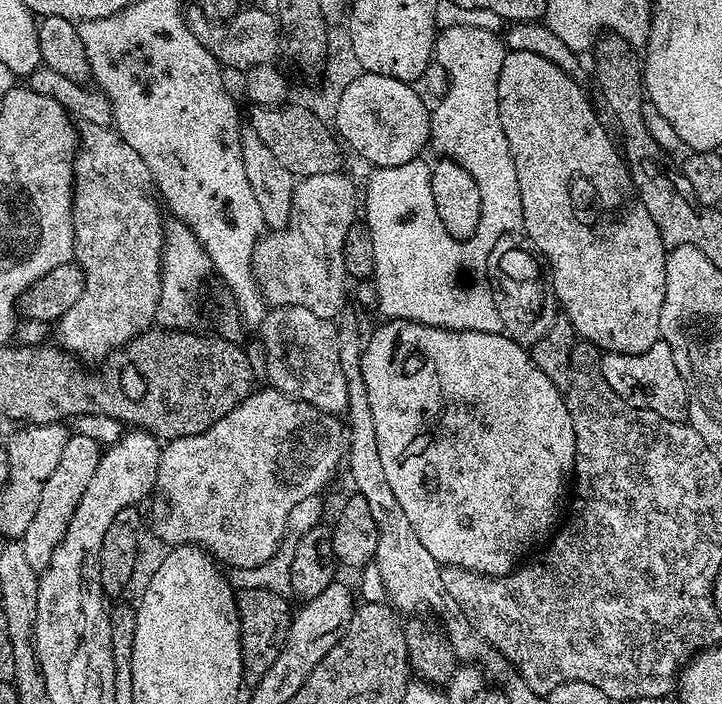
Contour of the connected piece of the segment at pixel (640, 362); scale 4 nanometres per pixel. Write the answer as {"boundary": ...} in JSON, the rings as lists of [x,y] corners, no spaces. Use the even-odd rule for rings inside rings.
{"boundary":[[[657,340],[650,350],[642,350],[638,354],[604,352],[600,357],[600,365],[602,378],[610,382],[610,390],[614,390],[614,394],[626,402],[637,408],[654,410],[654,414],[662,414],[662,418],[683,421],[687,417],[688,387],[674,362],[670,346],[664,340]]]}

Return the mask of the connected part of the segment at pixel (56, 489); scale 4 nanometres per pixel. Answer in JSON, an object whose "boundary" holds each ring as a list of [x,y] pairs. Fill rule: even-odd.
{"boundary":[[[69,435],[68,441],[62,449],[62,456],[58,460],[58,466],[54,467],[54,472],[46,478],[46,482],[42,486],[34,518],[31,519],[19,541],[26,554],[26,562],[37,574],[44,571],[50,562],[53,550],[66,534],[70,518],[82,498],[82,490],[86,490],[86,482],[90,482],[90,478],[94,478],[94,470],[98,466],[101,455],[101,449],[99,446],[97,448],[94,437]]]}

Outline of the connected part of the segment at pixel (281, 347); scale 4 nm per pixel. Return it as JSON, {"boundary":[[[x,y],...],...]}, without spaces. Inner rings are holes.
{"boundary":[[[272,308],[265,311],[264,320],[258,329],[260,340],[264,343],[264,372],[268,375],[267,383],[271,387],[277,388],[282,394],[291,396],[293,400],[301,400],[318,410],[329,414],[344,414],[348,411],[348,395],[346,394],[346,378],[342,374],[342,362],[338,362],[338,346],[336,345],[337,325],[332,320],[318,318],[318,314],[310,314],[310,310],[305,308]]]}

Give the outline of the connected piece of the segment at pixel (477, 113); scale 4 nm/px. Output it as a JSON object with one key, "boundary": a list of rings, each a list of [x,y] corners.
{"boundary":[[[475,23],[470,26],[453,26],[453,28],[445,28],[437,35],[436,46],[434,49],[434,60],[438,65],[444,67],[444,72],[448,75],[448,93],[445,94],[444,100],[450,107],[456,108],[448,116],[448,124],[452,127],[452,132],[456,135],[456,144],[452,140],[448,140],[444,144],[443,155],[459,162],[462,167],[470,174],[470,178],[474,178],[474,182],[478,186],[478,194],[480,195],[480,217],[478,218],[478,226],[476,233],[469,236],[467,240],[457,240],[454,244],[448,244],[448,240],[444,240],[444,244],[436,244],[436,217],[437,216],[420,216],[420,228],[416,228],[416,216],[372,216],[372,225],[368,227],[370,230],[370,238],[374,238],[374,270],[372,276],[375,279],[378,290],[378,298],[380,299],[379,311],[385,312],[385,317],[394,320],[413,320],[419,324],[429,324],[435,328],[449,328],[455,332],[500,332],[500,319],[498,318],[498,306],[494,302],[494,285],[488,274],[488,262],[494,250],[494,246],[505,236],[516,234],[524,227],[524,215],[522,214],[522,194],[518,190],[518,170],[514,170],[514,158],[510,154],[510,146],[506,134],[502,130],[502,122],[498,114],[498,74],[502,70],[502,62],[504,61],[504,53],[506,49],[504,41],[499,35],[495,36],[492,32],[487,32],[484,28],[479,28]]]}

